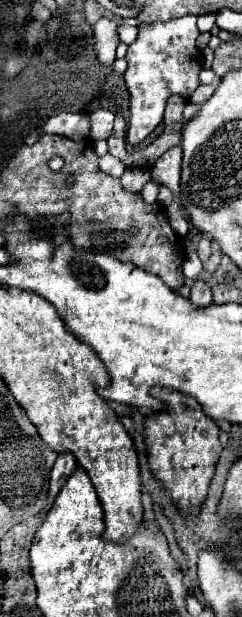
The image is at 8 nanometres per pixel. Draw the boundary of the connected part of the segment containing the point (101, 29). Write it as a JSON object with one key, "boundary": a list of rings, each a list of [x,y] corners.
{"boundary":[[[100,17],[98,23],[94,25],[94,45],[96,45],[96,53],[98,53],[100,63],[112,65],[116,59],[114,53],[120,43],[116,29],[118,29],[118,23],[108,17]]]}

